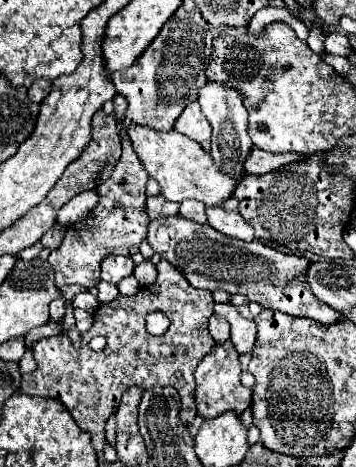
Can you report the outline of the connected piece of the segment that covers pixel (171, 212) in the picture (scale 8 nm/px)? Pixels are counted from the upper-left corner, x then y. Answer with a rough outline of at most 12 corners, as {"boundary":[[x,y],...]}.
{"boundary":[[163,196],[147,198],[149,222],[177,216],[179,204]]}

